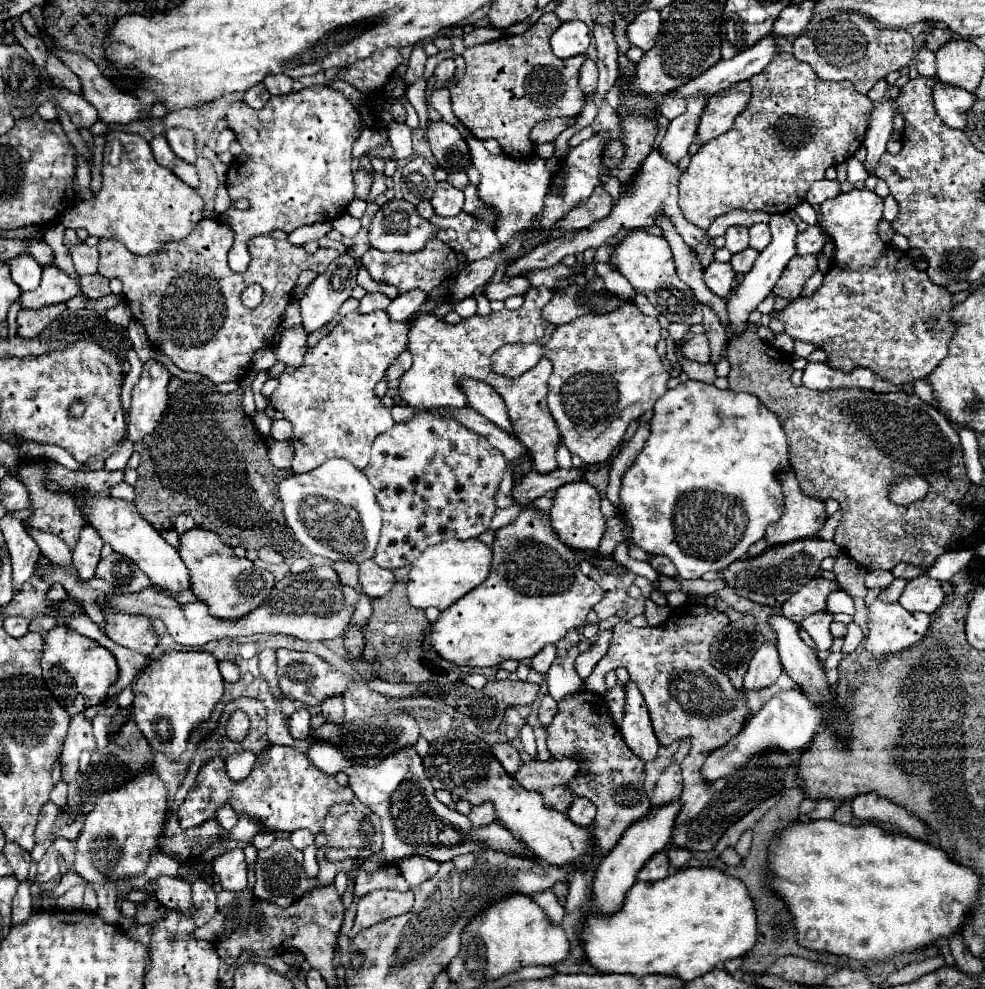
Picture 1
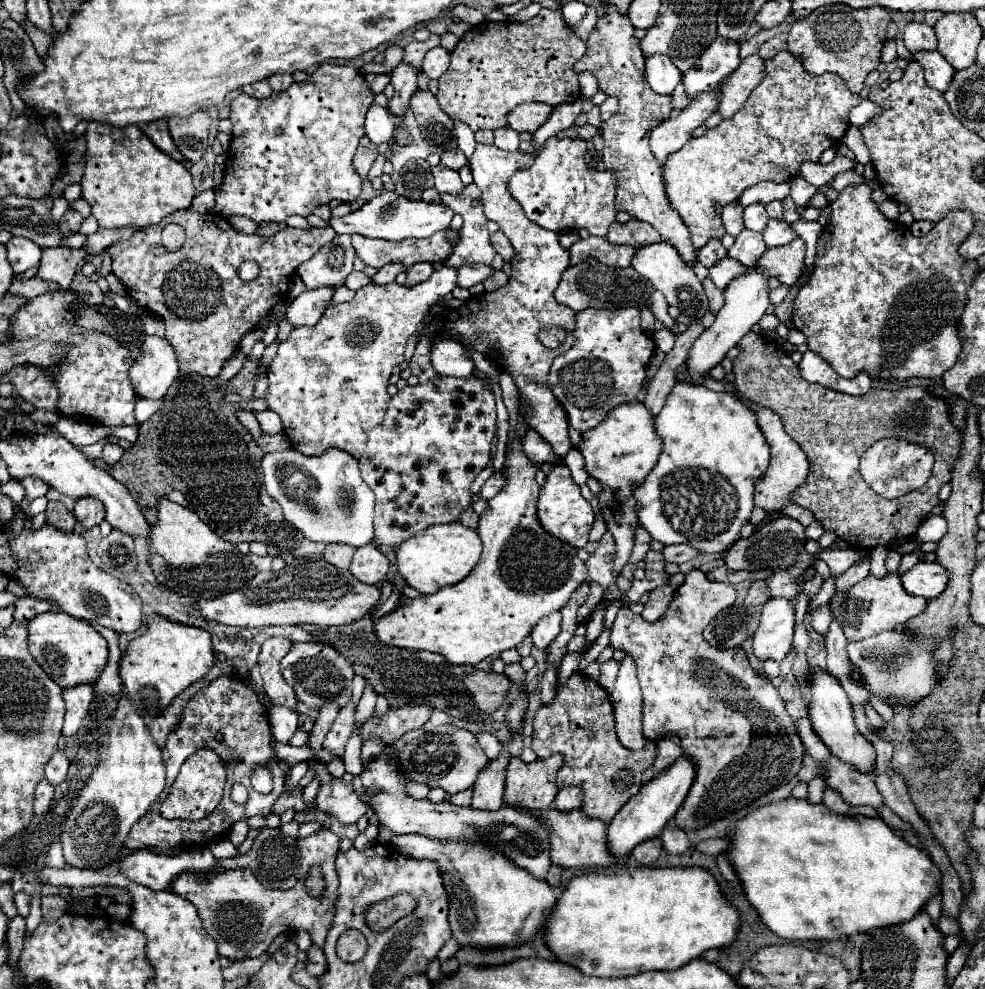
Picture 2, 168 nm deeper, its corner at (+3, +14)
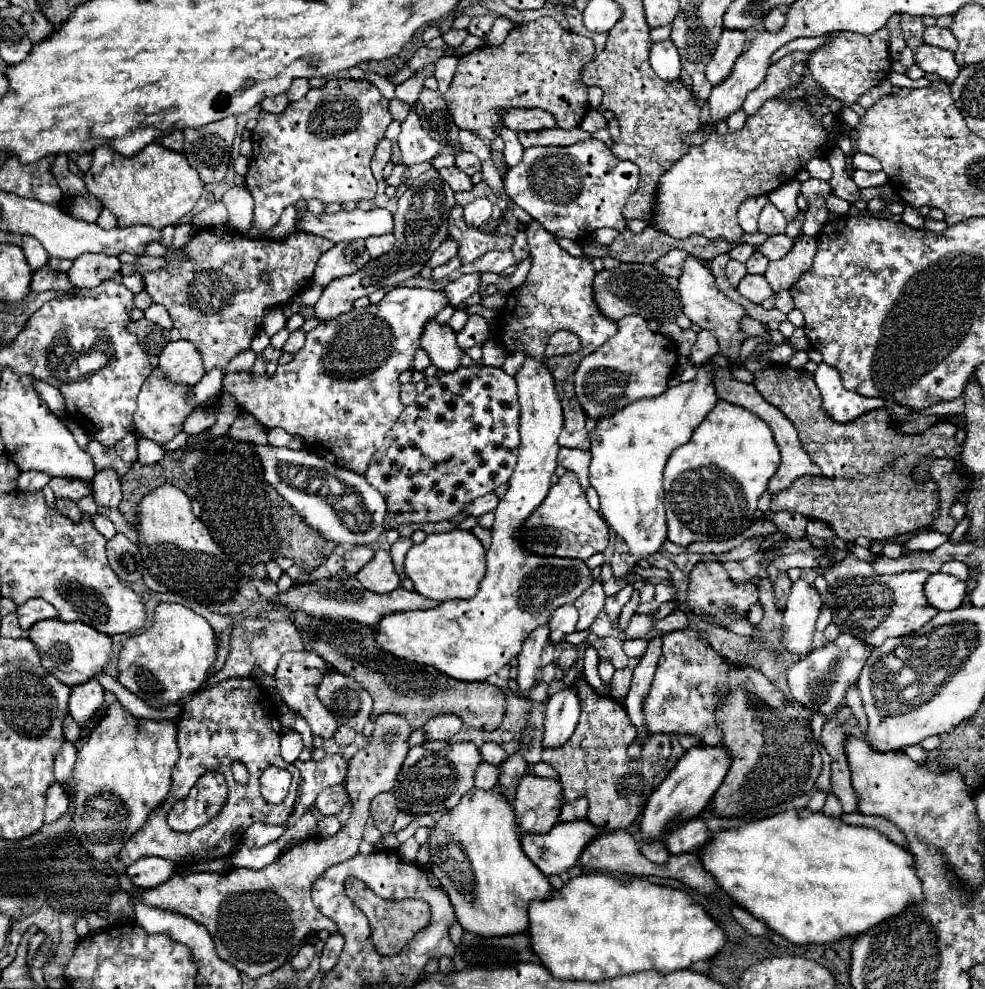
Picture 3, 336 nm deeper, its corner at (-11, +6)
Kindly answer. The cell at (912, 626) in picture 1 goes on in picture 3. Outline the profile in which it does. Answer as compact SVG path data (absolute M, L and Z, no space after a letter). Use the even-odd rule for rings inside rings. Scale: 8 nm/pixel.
M853 553L847 561L837 563L827 569L825 579L829 583L827 593L823 595L825 605L833 611L833 623L843 631L867 641L869 645L883 645L889 637L903 637L907 633L915 633L923 627L931 617L935 617L937 609L929 605L923 585L927 581L927 571L903 571L891 575L875 575L869 563L859 561Z

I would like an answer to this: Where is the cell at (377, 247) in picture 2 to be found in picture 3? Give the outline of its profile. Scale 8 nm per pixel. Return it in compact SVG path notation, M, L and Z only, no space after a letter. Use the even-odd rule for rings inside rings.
M391 233L381 235L381 237L367 237L367 239L365 239L367 251L369 251L369 255L371 255L373 259L377 259L377 257L381 257L383 253L391 251L391 249L393 249L393 241L395 241L395 237L393 237Z

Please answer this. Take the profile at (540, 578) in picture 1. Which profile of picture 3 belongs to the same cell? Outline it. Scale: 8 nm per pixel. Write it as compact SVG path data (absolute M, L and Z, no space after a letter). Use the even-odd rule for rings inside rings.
M527 357L515 373L515 381L521 403L519 461L509 481L509 491L495 509L495 523L491 527L493 543L477 595L467 601L445 601L431 611L389 613L379 621L375 633L377 645L393 657L431 665L439 673L459 681L485 681L497 673L511 657L519 655L523 641L535 627L549 623L559 605L573 603L593 583L585 561L539 557L527 553L515 539L519 525L541 505L551 489L551 475L559 453L557 437L563 429L563 407L547 361Z

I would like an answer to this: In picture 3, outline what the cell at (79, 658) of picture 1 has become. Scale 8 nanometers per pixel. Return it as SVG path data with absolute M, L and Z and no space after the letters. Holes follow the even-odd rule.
M43 619L27 629L27 637L35 643L41 655L41 665L69 687L95 677L95 673L105 667L111 653L111 639L81 621L63 623L61 619Z

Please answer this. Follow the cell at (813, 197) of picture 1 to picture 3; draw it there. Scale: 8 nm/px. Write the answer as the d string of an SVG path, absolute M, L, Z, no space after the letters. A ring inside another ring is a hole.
M811 159L811 161L807 163L807 167L805 167L805 169L809 171L809 175L811 175L811 177L821 179L821 181L829 181L829 179L831 179L831 175L833 175L831 165L827 163L827 159Z

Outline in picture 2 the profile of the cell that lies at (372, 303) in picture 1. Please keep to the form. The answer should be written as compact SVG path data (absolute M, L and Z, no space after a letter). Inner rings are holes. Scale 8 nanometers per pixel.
M385 265L371 277L371 283L373 285L389 285L395 281L397 273L401 273L401 271L405 271L405 269L401 269L401 265Z

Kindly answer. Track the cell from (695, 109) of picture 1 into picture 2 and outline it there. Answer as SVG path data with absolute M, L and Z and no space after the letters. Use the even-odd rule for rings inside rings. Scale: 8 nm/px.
M717 37L713 45L709 45L709 49L699 57L697 65L683 75L687 97L695 99L699 93L717 89L739 63L739 45L733 41L721 41L721 37Z

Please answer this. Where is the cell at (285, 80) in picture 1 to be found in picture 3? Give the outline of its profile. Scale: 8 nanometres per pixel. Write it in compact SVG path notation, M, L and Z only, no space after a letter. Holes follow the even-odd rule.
M295 79L287 91L287 97L289 97L289 101L299 101L309 89L311 89L311 85L307 79Z

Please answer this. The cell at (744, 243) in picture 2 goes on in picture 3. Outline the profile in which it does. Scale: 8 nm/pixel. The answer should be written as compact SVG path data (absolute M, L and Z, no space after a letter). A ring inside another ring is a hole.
M755 251L755 253L749 257L749 261L745 263L745 265L747 265L747 273L765 273L767 263L769 263L769 259L767 259L765 255L761 255L759 251Z

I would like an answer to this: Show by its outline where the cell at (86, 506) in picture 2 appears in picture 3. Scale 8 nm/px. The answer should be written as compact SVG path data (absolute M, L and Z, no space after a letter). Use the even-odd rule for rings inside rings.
M101 469L93 477L93 497L97 505L117 507L121 501L121 481L115 469Z

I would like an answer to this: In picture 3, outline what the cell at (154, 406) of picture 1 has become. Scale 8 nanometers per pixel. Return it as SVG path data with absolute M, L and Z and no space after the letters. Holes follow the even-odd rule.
M183 339L169 343L161 351L159 367L167 373L169 381L175 381L181 385L195 385L207 373L195 343L183 341Z

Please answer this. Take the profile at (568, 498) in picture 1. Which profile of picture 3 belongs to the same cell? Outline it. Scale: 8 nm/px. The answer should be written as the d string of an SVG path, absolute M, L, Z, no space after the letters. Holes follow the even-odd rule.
M567 471L549 489L543 505L539 505L517 531L517 539L523 549L541 557L569 557L569 559L589 559L595 553L603 553L609 545L609 525L603 517L593 511L587 503L585 491L577 483L575 473Z

